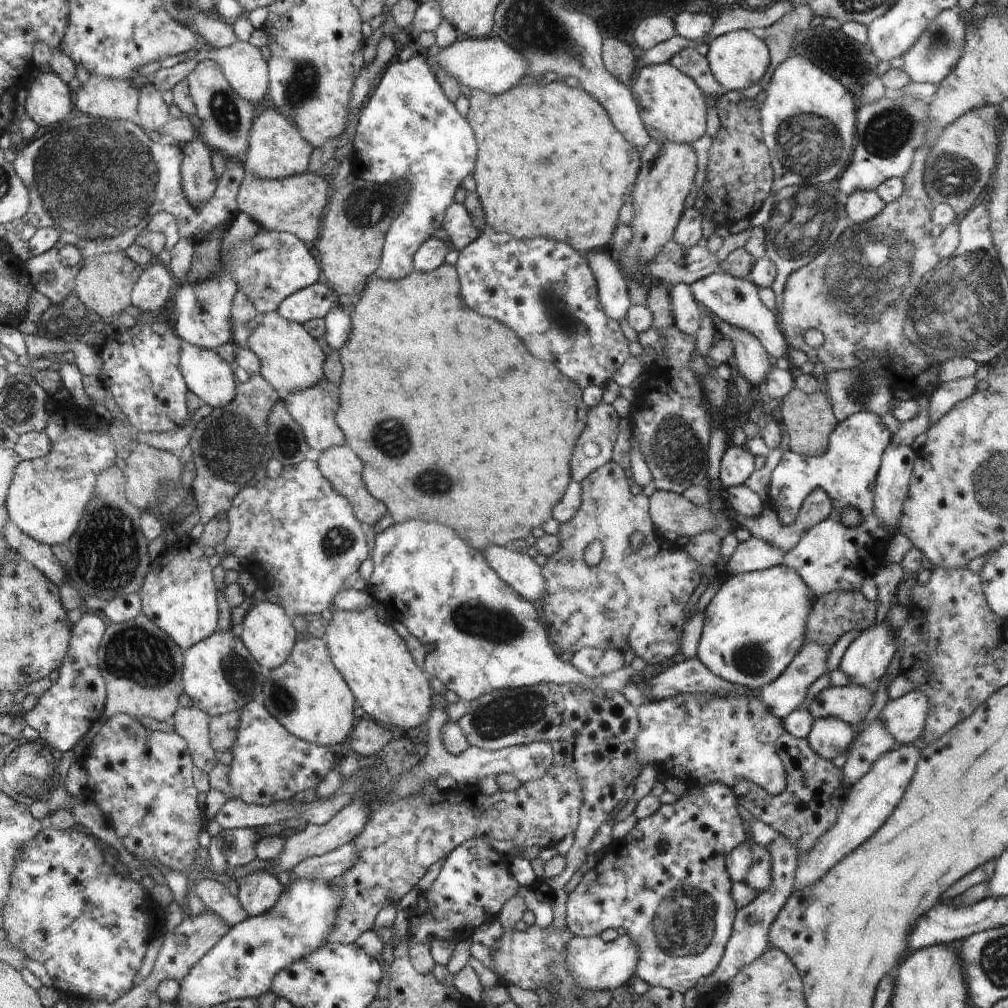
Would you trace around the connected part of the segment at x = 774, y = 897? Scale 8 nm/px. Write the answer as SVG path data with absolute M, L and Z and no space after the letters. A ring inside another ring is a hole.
M754 819L750 822L752 842L765 846L771 852L771 866L774 882L771 883L770 888L764 893L757 893L753 901L748 905L737 909L736 920L733 922L733 934L729 938L728 946L726 946L724 958L717 966L717 970L706 979L698 982L698 992L700 998L706 997L718 983L726 982L740 972L745 966L752 964L760 955L765 953L769 948L769 932L771 924L776 920L778 913L786 904L791 894L795 890L796 884L796 867L798 854L796 847L789 843L785 836L782 836L777 830L769 827L765 822Z

